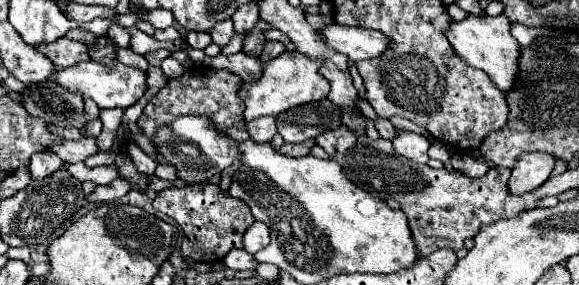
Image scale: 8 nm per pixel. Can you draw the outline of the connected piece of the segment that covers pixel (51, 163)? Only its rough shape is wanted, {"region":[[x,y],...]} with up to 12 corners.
{"region":[[56,153],[30,157],[32,179],[44,179],[64,165]]}

